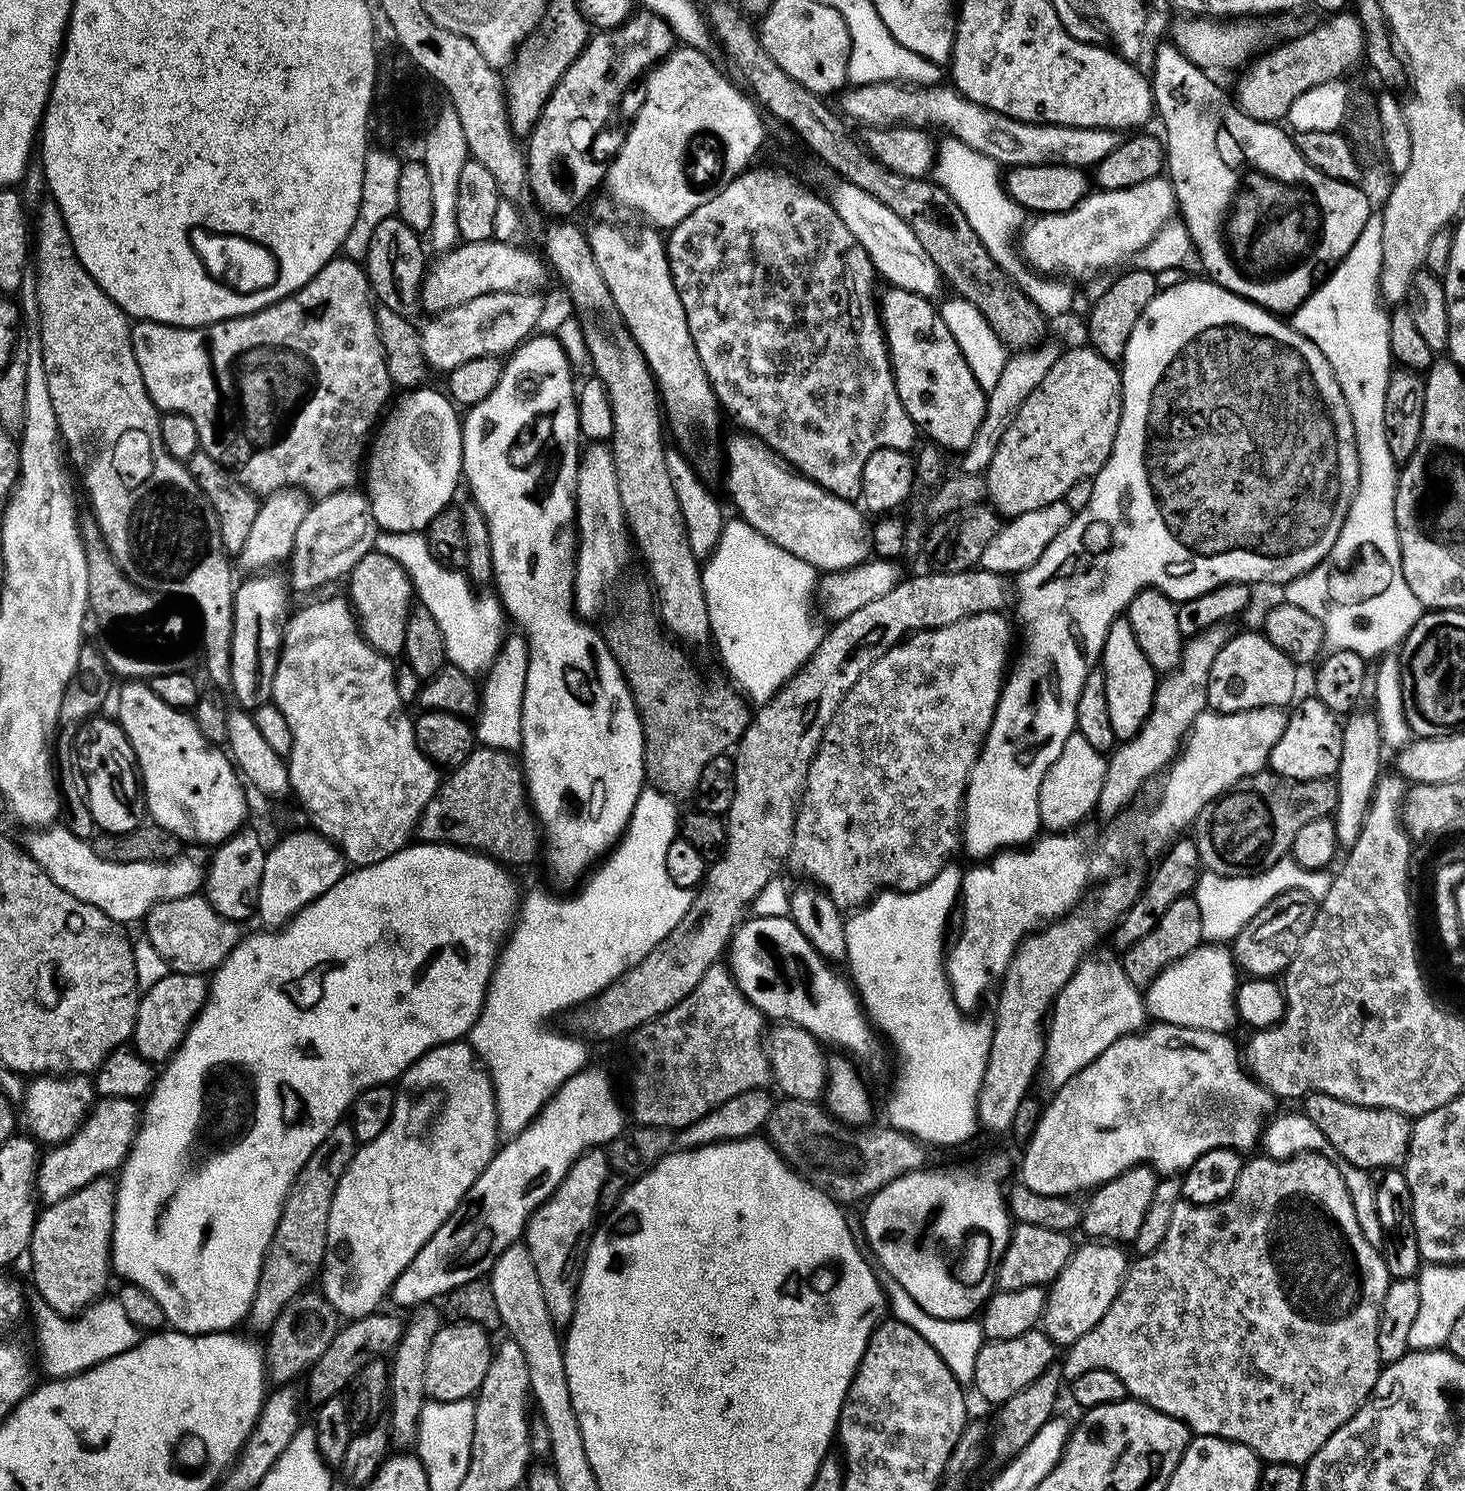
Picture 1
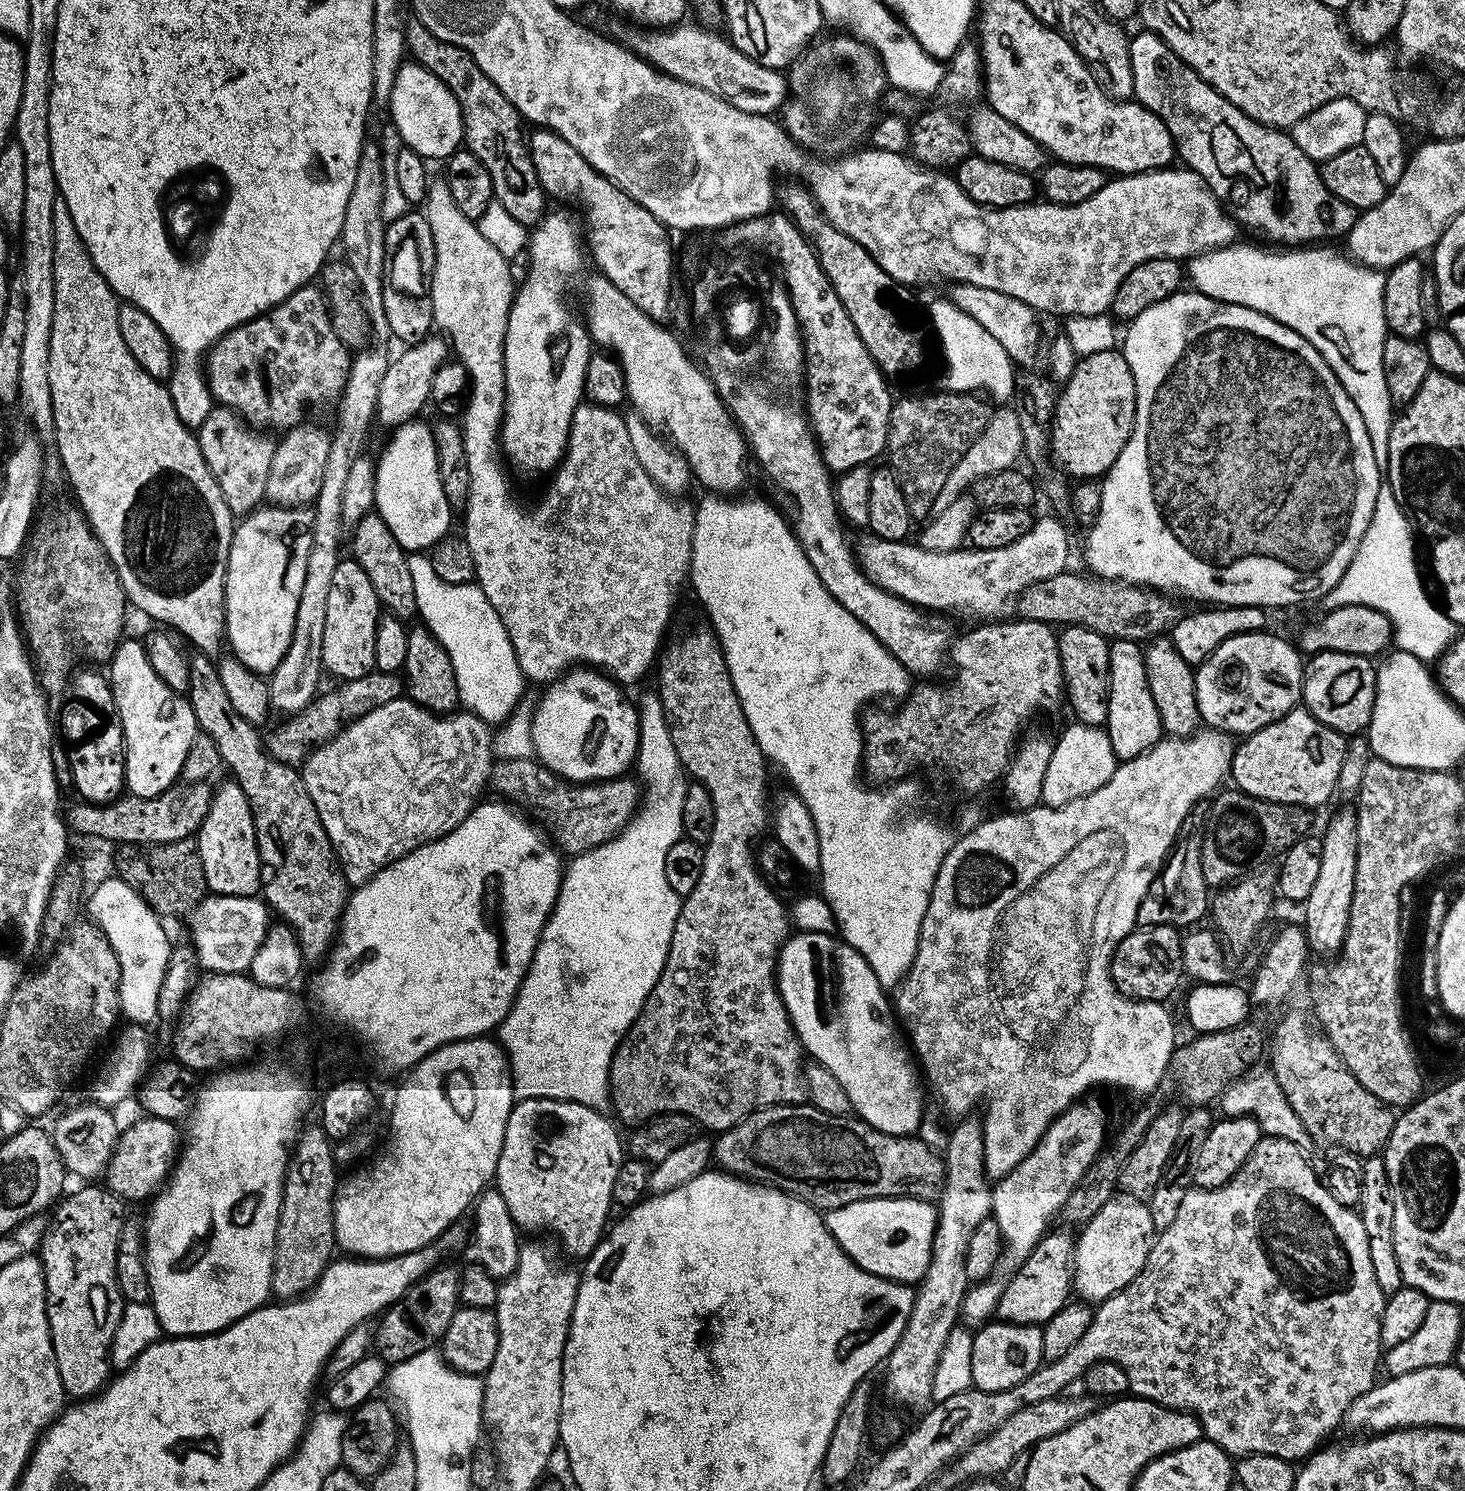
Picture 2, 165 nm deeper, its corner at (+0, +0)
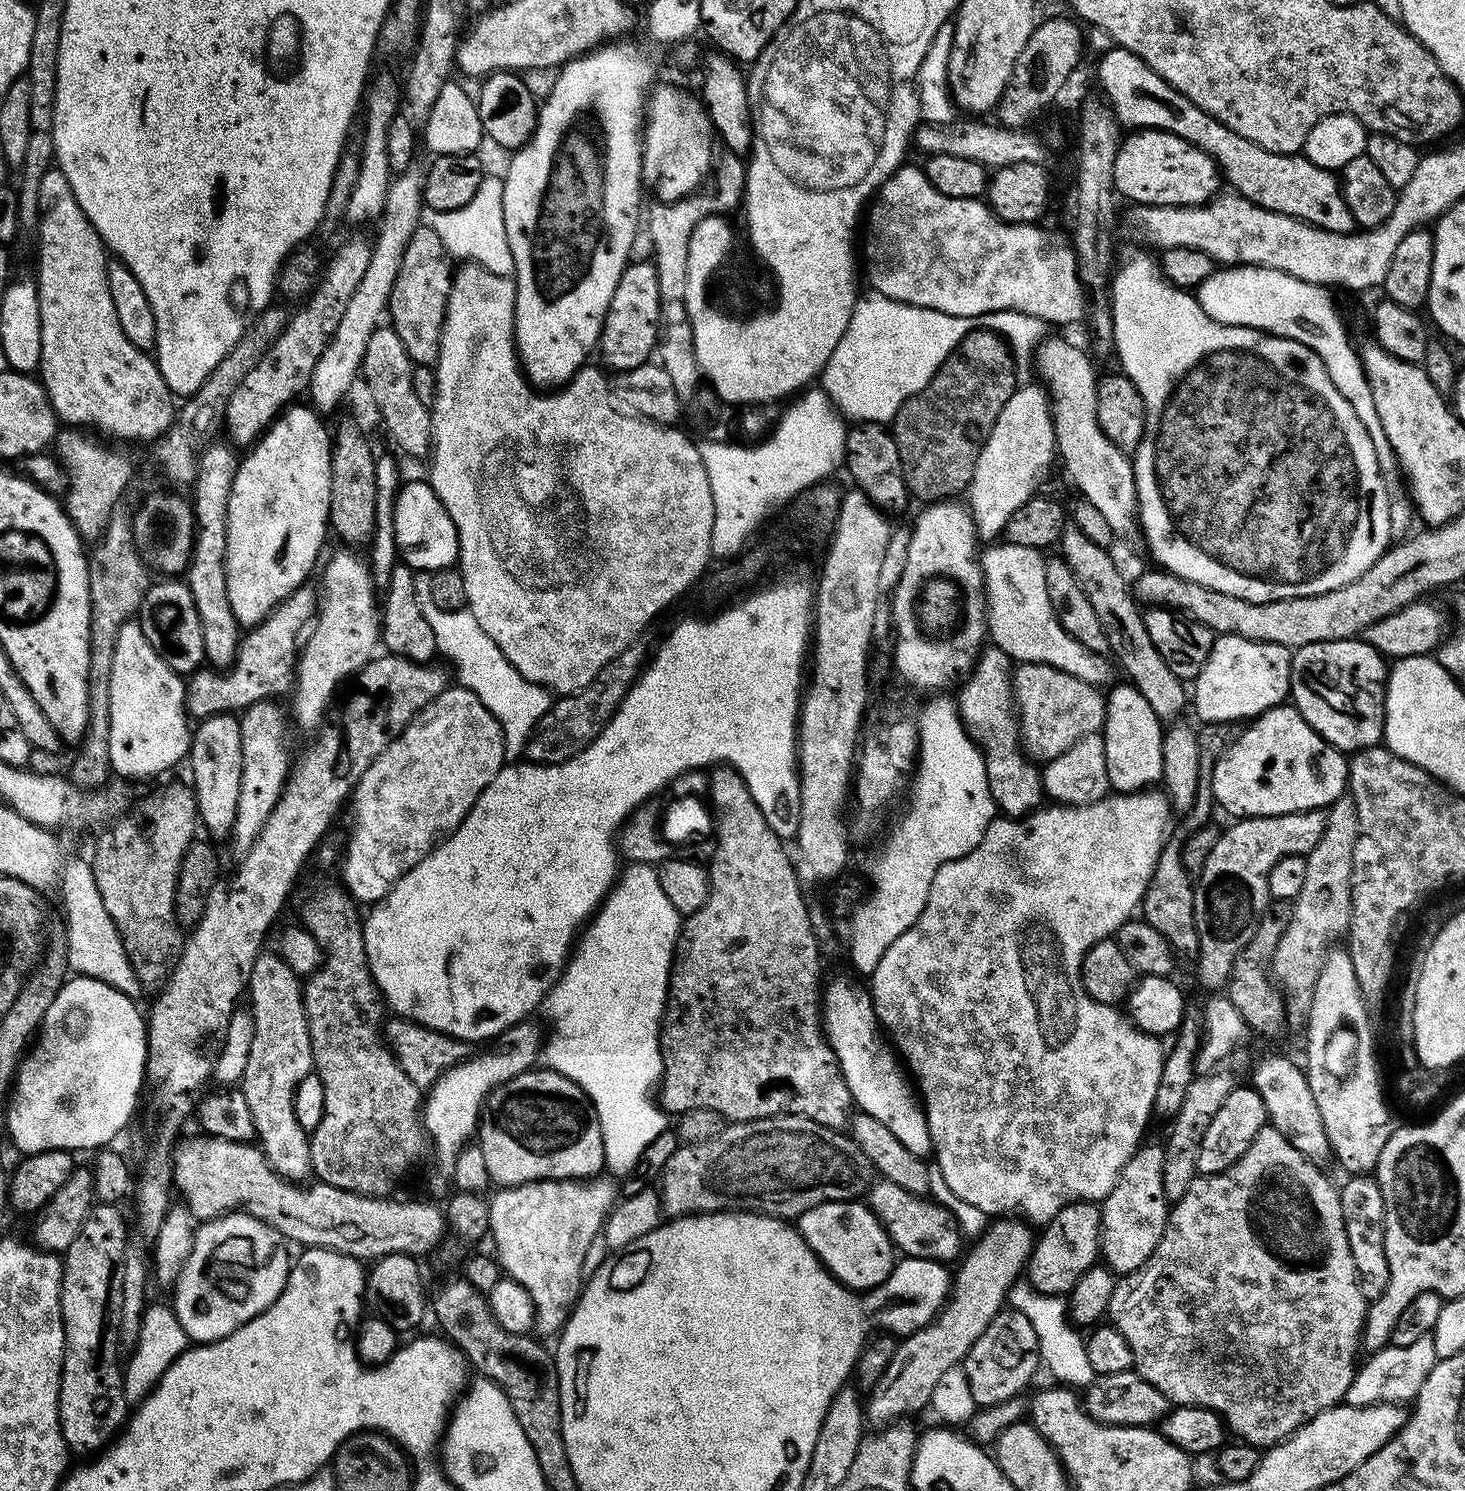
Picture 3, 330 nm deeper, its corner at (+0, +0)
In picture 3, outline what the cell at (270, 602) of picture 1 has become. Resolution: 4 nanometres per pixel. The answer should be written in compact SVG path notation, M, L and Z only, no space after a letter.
M300 402L293 403L284 409L272 423L271 428L251 445L248 457L239 461L234 486L228 503L228 541L224 551L224 565L226 566L226 594L230 594L230 610L234 610L234 618L241 626L255 626L285 600L294 589L309 579L312 567L320 556L320 547L324 544L324 535L329 535L328 511L330 510L330 478L332 477L332 436L324 429L321 413L311 406L303 408Z

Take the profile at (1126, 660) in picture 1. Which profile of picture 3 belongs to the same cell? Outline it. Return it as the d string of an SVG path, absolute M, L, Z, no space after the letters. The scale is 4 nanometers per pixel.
M1123 682L1106 696L1106 714L1102 735L1106 746L1106 774L1116 794L1142 792L1162 780L1162 742L1165 729L1158 714L1130 682Z

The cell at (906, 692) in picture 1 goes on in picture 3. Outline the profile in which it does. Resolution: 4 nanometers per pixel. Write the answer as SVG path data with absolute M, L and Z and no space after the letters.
M1017 663L1012 673L1012 694L1016 701L1020 722L1020 742L1025 753L1033 761L1047 762L1058 758L1058 754L1066 754L1066 750L1070 750L1070 746L1074 746L1074 742L1095 732L1100 732L1104 727L1105 693L1097 685L1082 682L1082 678L1078 678L1074 674L1066 674L1054 666Z

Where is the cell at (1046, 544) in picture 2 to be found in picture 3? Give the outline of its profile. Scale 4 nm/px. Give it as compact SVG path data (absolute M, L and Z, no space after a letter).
M1007 542L984 549L979 562L984 571L984 602L991 643L1001 648L1013 662L1054 666L1066 674L1082 678L1082 682L1104 686L1112 676L1113 665L1107 655L1086 650L1058 622L1046 590L1045 553L1038 548Z

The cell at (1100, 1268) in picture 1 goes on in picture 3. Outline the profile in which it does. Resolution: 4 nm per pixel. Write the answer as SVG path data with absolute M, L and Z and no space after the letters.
M1145 1143L1130 1158L1130 1162L1126 1162L1114 1190L1110 1190L1110 1194L1104 1197L1102 1201L1100 1210L1100 1256L1103 1263L1107 1264L1117 1274L1127 1274L1138 1270L1143 1264L1147 1264L1164 1233L1170 1211L1170 1202L1166 1198L1166 1190L1162 1190L1163 1157L1164 1149L1159 1143Z

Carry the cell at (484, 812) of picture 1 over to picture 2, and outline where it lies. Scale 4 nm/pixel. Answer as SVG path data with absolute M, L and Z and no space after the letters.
M535 758L496 760L492 765L490 788L500 795L497 797L535 817L557 849L571 858L610 842L636 815L642 803L642 788L635 779L628 779L597 780L577 786L561 780Z

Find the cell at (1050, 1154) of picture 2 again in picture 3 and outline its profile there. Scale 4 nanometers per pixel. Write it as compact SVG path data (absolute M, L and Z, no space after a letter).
M996 1218L980 1233L968 1257L966 1252L959 1261L960 1269L954 1272L950 1295L940 1313L922 1330L911 1332L897 1343L890 1366L886 1366L882 1378L878 1378L872 1391L867 1393L866 1420L869 1425L887 1426L908 1418L911 1412L929 1407L934 1386L938 1386L942 1374L963 1365L970 1346L982 1338L982 1330L986 1330L1005 1307L1004 1299L1007 1296L1009 1299L1014 1285L1021 1279L1032 1252L1034 1232L1031 1230L1023 1219Z

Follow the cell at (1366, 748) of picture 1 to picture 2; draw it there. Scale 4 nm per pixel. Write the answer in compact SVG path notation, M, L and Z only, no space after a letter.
M1344 806L1341 812L1332 816L1332 821L1325 826L1320 836L1322 842L1322 863L1318 878L1314 881L1314 890L1310 890L1310 898L1303 901L1304 920L1302 927L1308 937L1313 953L1331 957L1339 953L1344 945L1346 930L1350 922L1350 902L1354 898L1354 874L1358 870L1358 822L1356 809Z

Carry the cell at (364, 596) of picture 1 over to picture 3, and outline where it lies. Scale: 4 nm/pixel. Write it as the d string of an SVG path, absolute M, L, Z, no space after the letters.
M305 582L294 589L262 623L249 627L241 635L240 649L236 651L236 660L231 668L224 671L201 670L187 681L186 711L189 717L215 716L218 712L236 714L251 704L277 695L275 692L280 688L280 660L291 654L292 647L294 652L302 633L318 612L318 596L312 593L310 585Z

